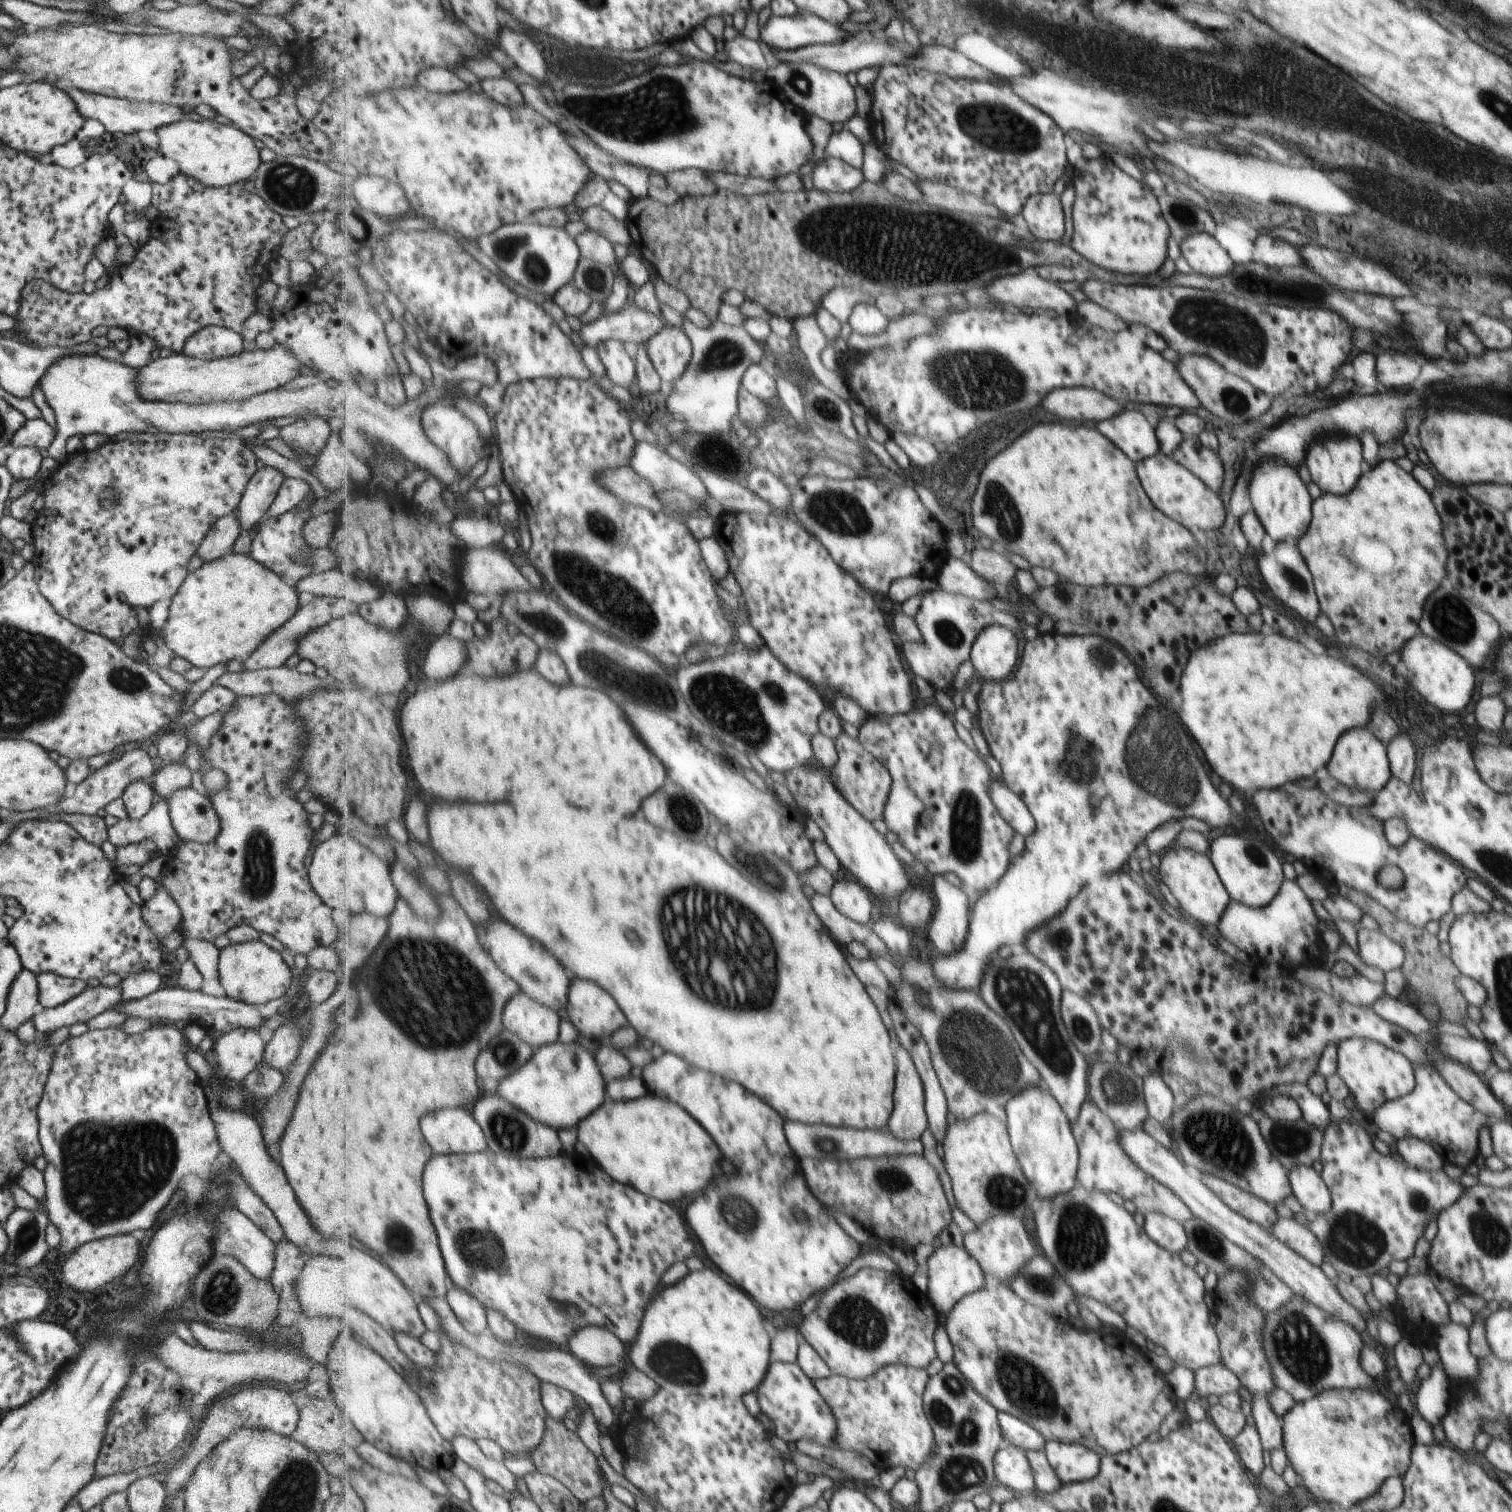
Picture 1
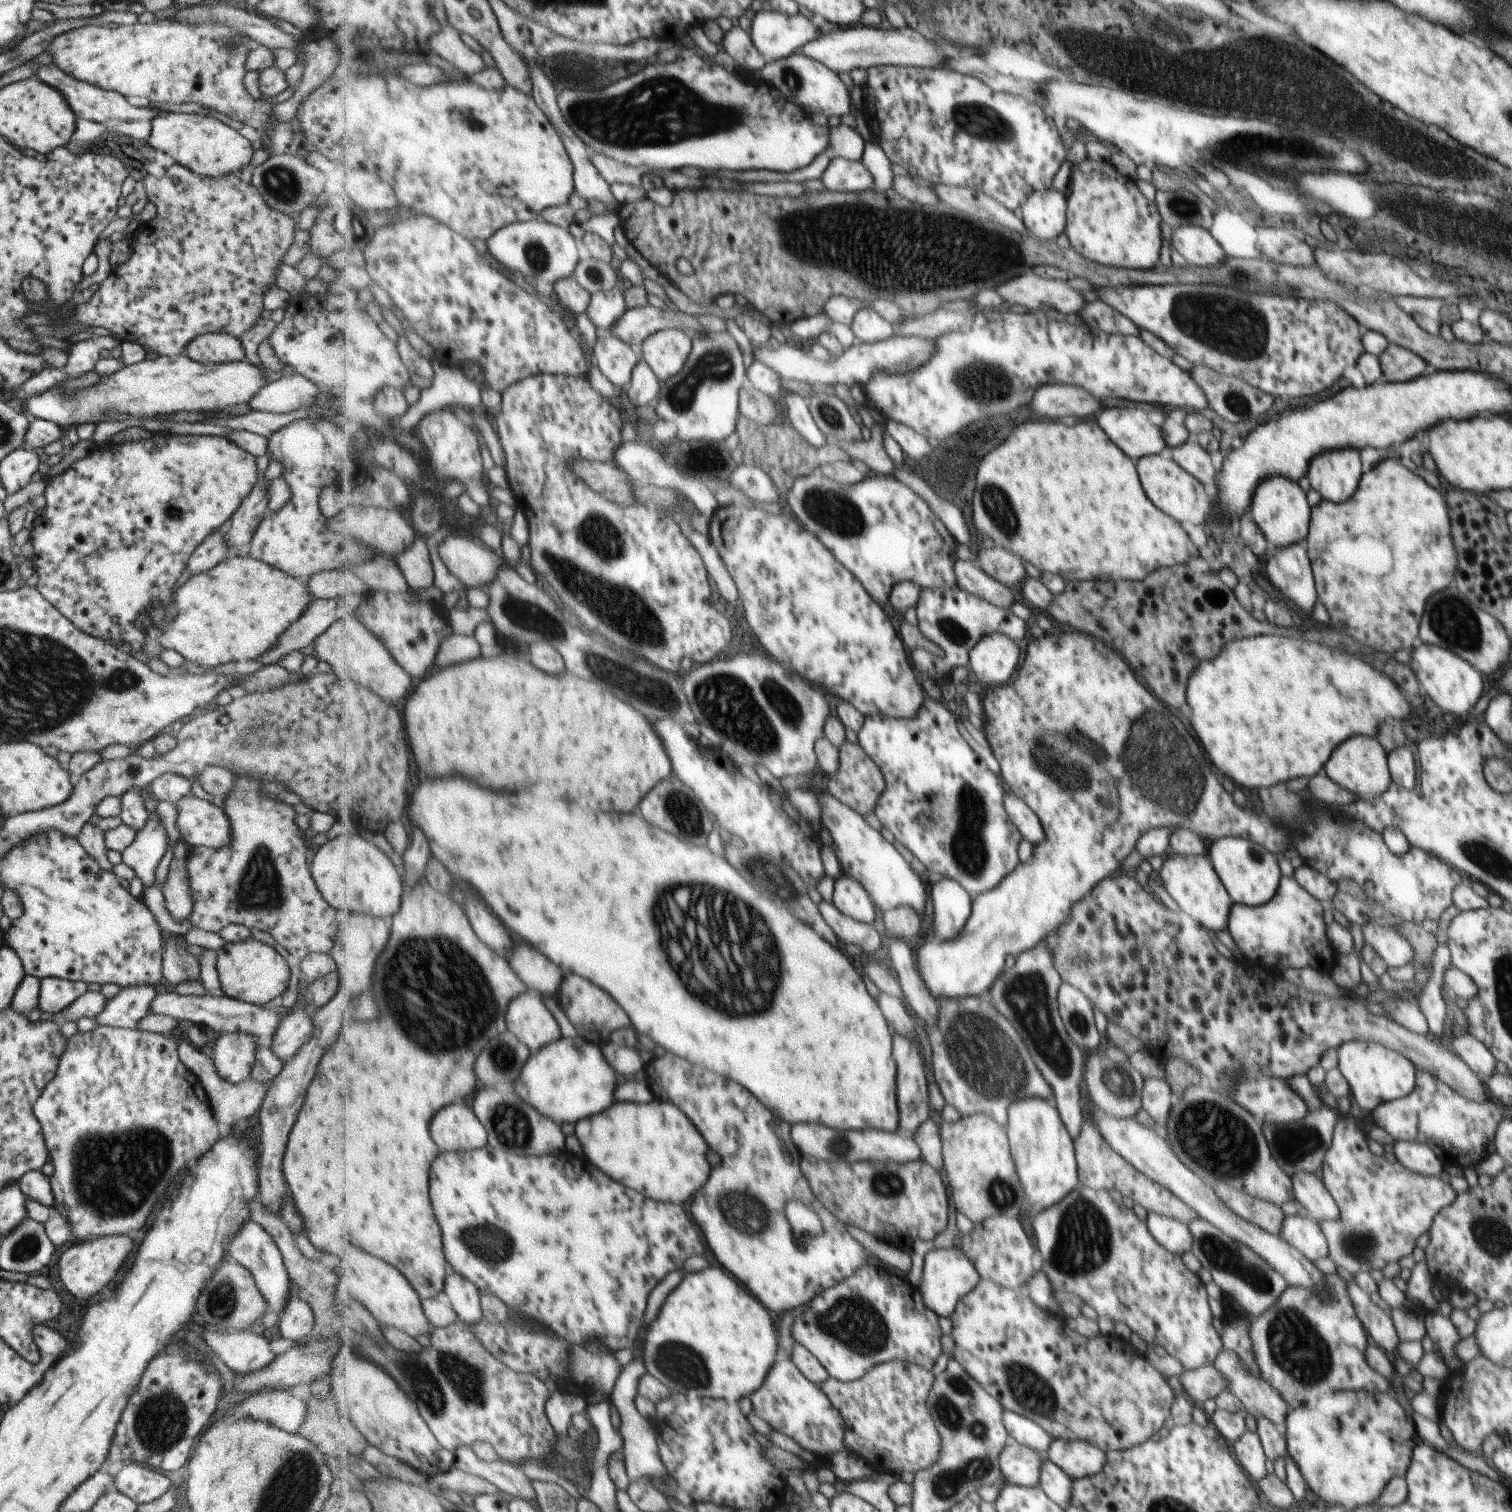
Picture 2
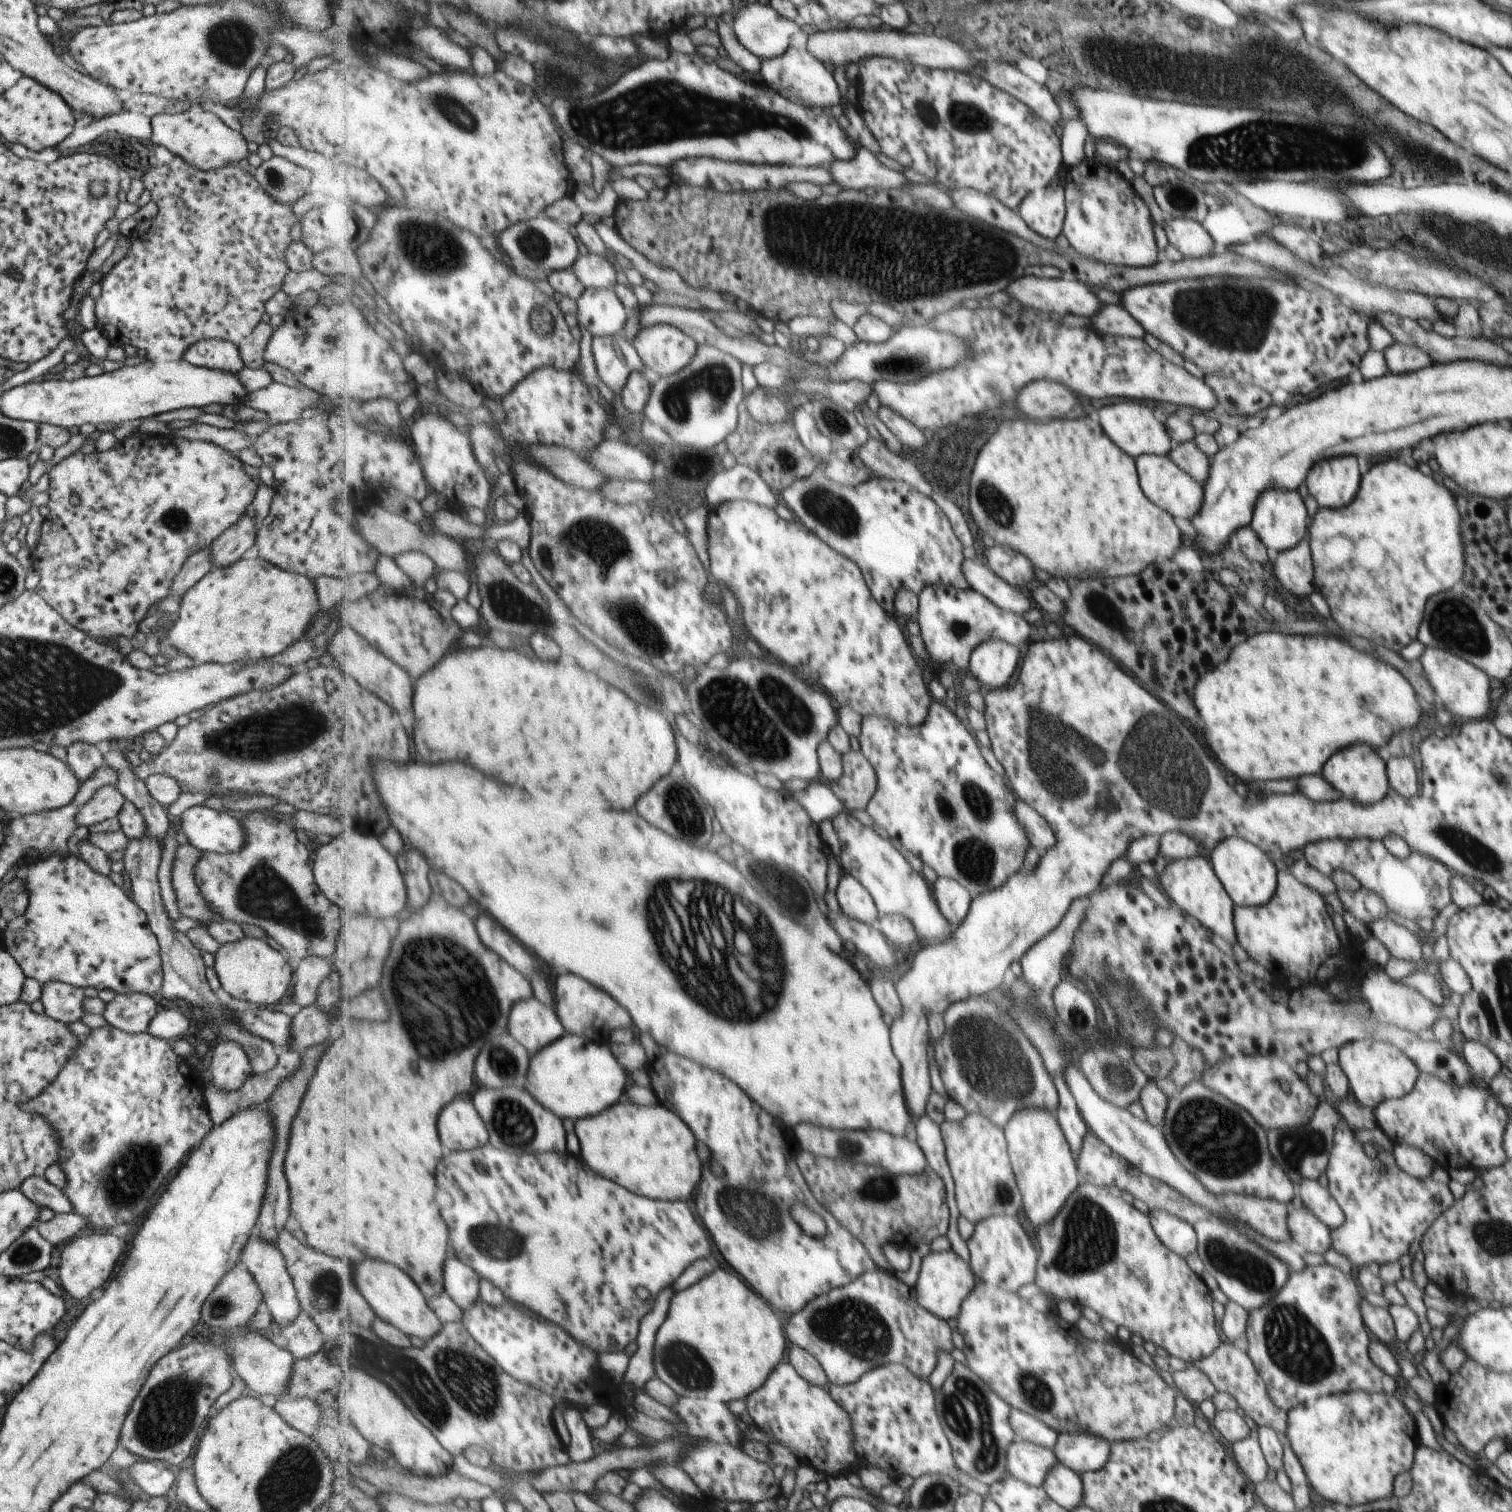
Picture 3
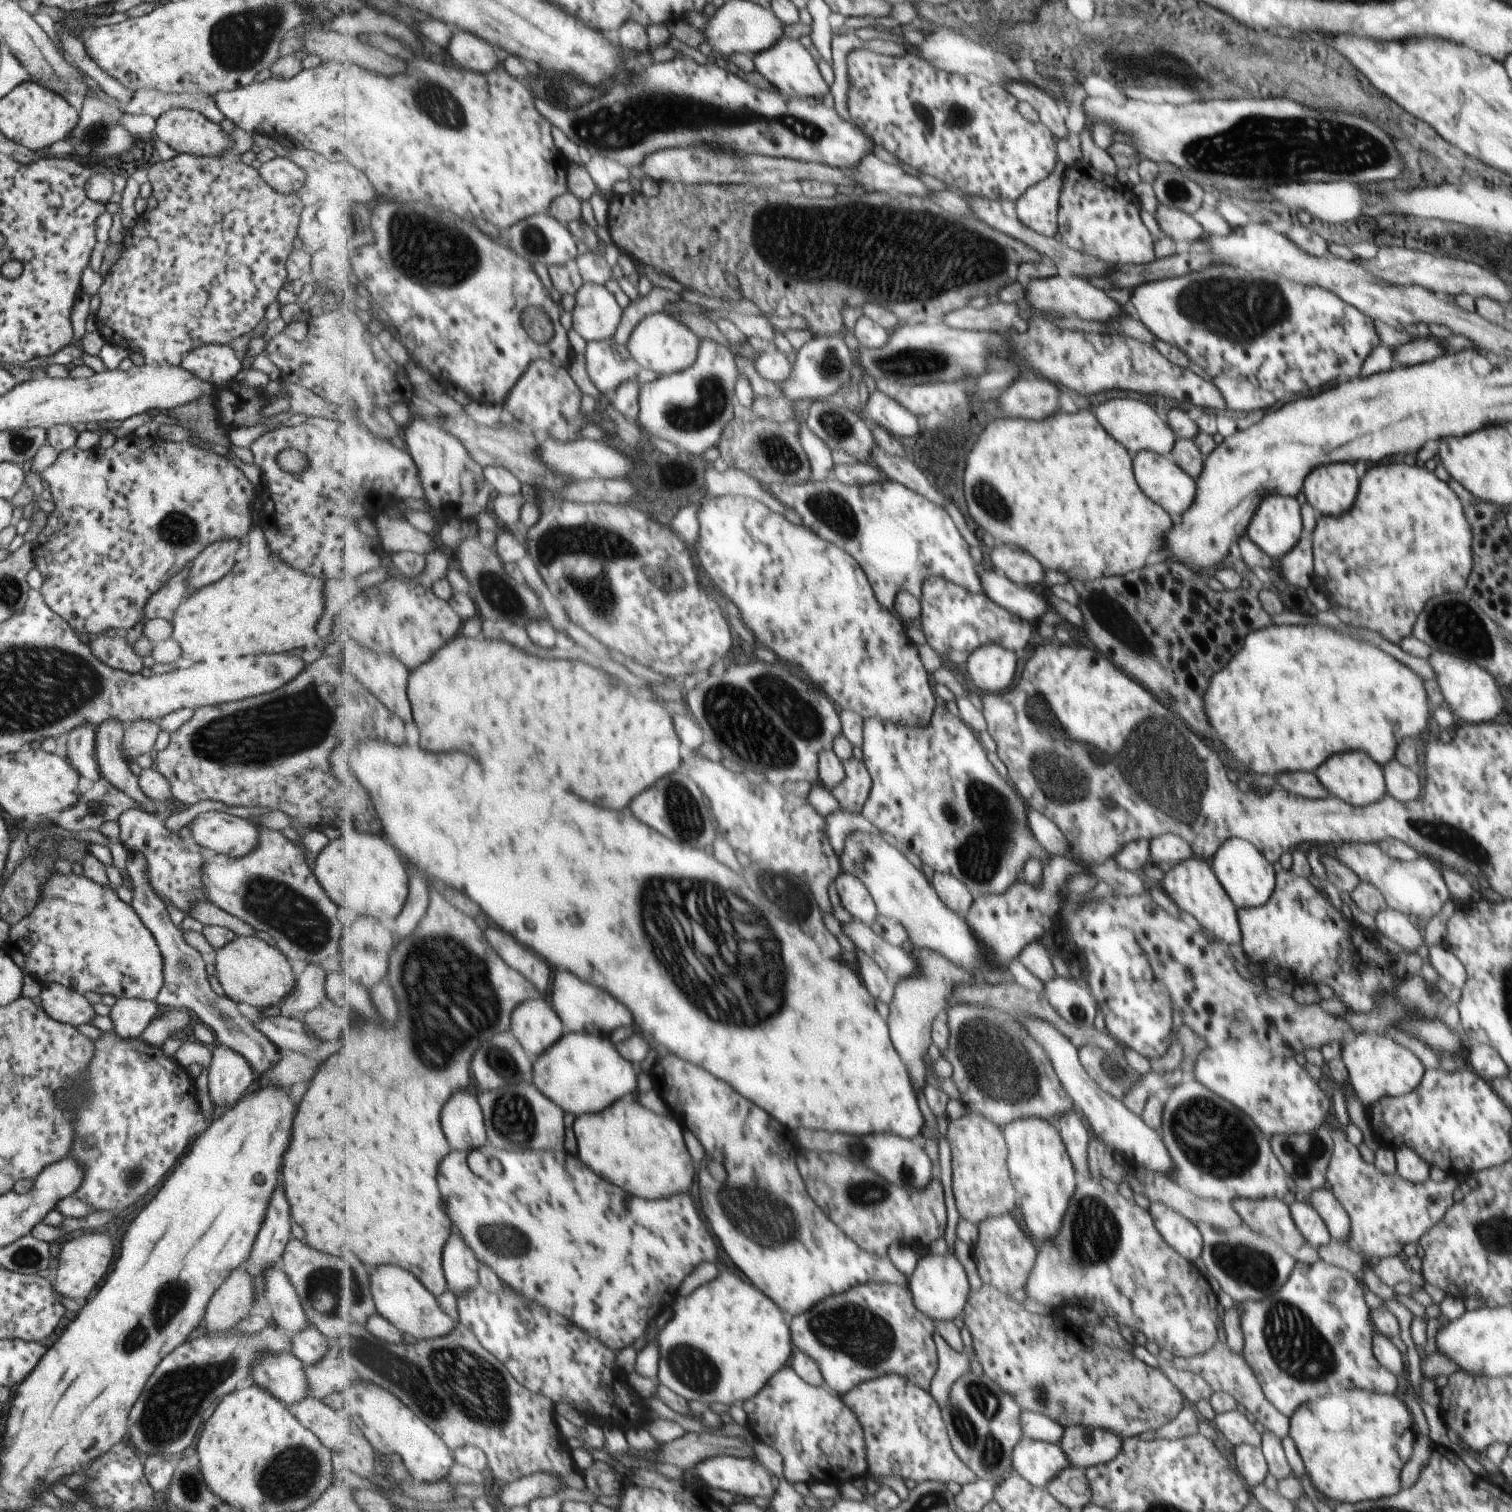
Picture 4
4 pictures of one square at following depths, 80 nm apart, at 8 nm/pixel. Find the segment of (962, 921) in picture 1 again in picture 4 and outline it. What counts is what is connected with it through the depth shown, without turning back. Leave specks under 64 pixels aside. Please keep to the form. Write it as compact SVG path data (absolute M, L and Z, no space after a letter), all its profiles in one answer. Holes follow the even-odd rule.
M934 873L932 885L936 888L941 900L957 914L968 914L973 896L971 891L955 875Z

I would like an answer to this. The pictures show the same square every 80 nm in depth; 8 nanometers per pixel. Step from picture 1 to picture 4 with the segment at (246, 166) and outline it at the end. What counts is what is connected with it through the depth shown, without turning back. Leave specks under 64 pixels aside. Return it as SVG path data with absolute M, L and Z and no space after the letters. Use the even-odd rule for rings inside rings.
M169 110L159 115L155 122L155 136L176 153L187 153L194 157L219 157L232 144L230 136L223 133L218 124L209 121L197 111Z

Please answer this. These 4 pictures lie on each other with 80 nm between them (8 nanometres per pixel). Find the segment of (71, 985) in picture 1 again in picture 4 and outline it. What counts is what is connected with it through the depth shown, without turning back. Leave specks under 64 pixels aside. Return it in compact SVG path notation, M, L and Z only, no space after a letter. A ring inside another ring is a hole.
M46 984L40 988L40 1008L52 1020L73 1027L92 1024L93 1008L85 997L59 984Z

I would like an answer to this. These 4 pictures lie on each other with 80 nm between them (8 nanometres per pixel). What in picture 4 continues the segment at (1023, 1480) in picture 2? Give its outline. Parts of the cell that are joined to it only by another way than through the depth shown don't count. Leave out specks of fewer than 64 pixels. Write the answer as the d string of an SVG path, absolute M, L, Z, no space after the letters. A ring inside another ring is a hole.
M1023 1437L1012 1450L1011 1471L1035 1487L1045 1487L1071 1462L1059 1444Z

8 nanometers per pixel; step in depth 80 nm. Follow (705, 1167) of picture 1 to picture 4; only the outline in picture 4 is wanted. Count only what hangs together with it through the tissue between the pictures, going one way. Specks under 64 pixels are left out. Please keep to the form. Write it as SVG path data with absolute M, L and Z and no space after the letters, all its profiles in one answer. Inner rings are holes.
M628 1094L599 1114L579 1116L575 1122L581 1160L605 1180L613 1180L625 1192L641 1198L669 1198L689 1192L695 1180L695 1164L685 1144L681 1124L642 1105L636 1094Z

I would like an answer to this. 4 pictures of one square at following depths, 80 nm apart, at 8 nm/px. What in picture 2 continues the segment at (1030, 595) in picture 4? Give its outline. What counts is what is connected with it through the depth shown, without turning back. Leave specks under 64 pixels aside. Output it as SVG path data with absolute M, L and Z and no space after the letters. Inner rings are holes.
M977 557L972 561L959 559L957 562L957 584L962 591L977 595L1004 609L1015 602L1009 587L989 576L978 563Z

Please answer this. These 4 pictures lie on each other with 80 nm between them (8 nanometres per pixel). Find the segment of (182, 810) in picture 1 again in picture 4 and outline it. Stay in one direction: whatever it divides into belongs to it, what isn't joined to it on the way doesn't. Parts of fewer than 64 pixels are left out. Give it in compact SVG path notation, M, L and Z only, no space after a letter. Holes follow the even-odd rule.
M205 812L195 816L188 825L191 838L205 853L241 858L257 846L256 828L231 814Z

